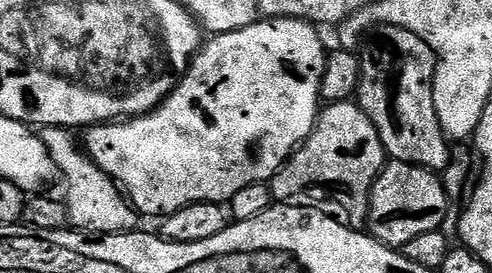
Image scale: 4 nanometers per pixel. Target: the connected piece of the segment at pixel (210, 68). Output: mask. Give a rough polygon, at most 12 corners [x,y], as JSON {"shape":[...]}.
{"shape":[[305,19],[212,35],[163,103],[89,127],[141,216],[227,204],[316,128]]}

